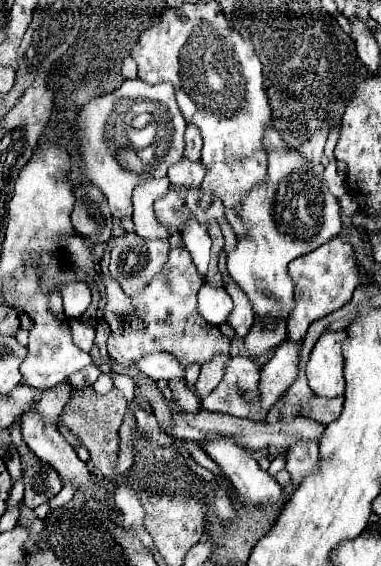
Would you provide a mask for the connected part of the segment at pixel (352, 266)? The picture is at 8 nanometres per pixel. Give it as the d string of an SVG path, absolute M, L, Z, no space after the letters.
M340 237L330 239L330 243L324 243L322 247L318 247L318 251L294 259L294 263L290 263L290 275L294 281L294 299L296 299L296 307L288 315L286 323L290 341L300 341L306 335L306 329L312 321L322 319L328 313L344 307L352 299L354 289L364 281L356 265L352 245L342 241Z

